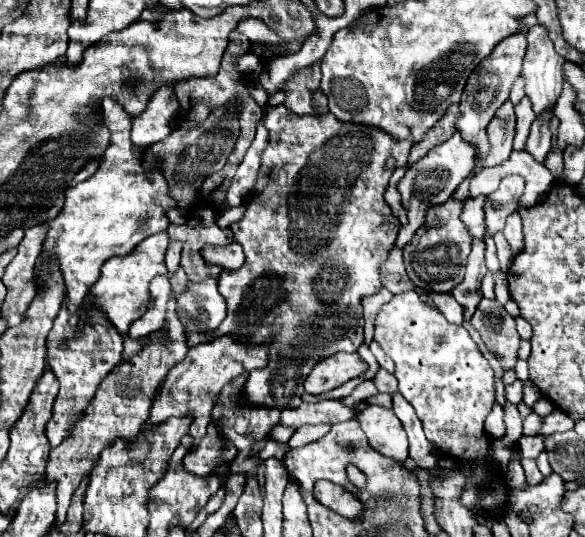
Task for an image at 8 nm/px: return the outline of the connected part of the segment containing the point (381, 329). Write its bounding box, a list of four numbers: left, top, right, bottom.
[374,290,508,514]

